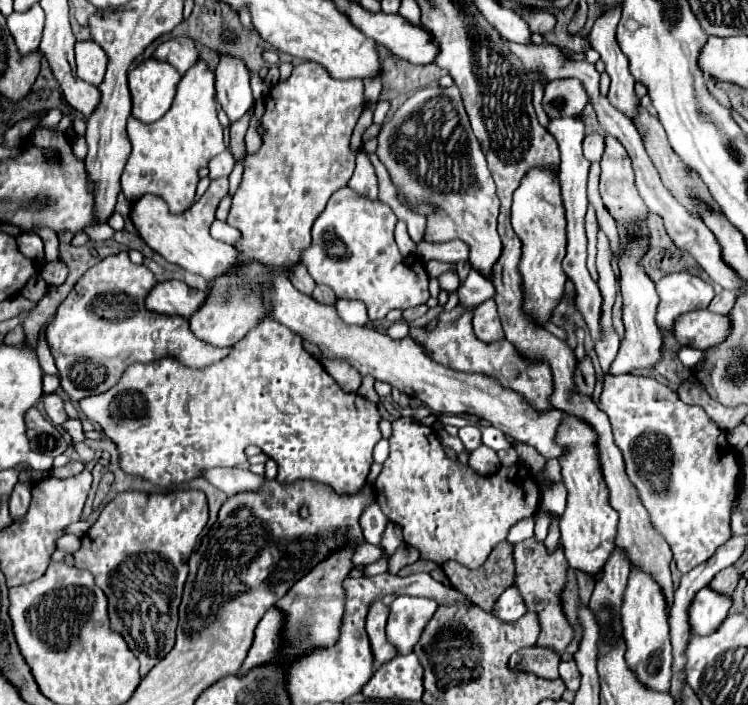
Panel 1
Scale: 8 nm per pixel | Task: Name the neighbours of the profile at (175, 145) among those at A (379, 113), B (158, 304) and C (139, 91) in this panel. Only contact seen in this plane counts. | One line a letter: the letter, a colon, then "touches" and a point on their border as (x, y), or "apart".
A: apart
B: apart
C: touches (165, 113)

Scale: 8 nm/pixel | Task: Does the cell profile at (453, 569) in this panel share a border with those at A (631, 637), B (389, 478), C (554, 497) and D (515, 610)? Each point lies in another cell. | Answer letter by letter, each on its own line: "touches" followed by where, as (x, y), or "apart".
A: apart
B: touches (477, 567)
C: apart
D: touches (500, 596)

